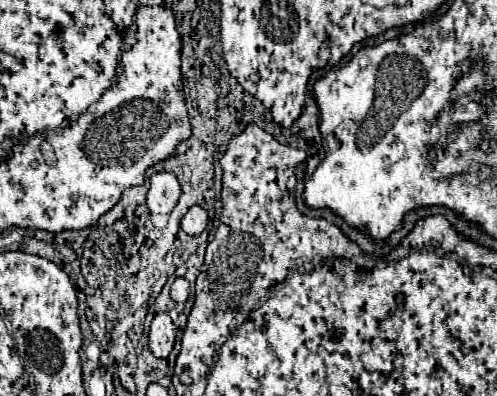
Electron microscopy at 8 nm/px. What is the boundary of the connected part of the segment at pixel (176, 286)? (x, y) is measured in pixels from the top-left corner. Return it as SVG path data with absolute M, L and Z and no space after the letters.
M177 277L171 285L171 299L177 303L185 303L189 297L189 281L183 277Z

